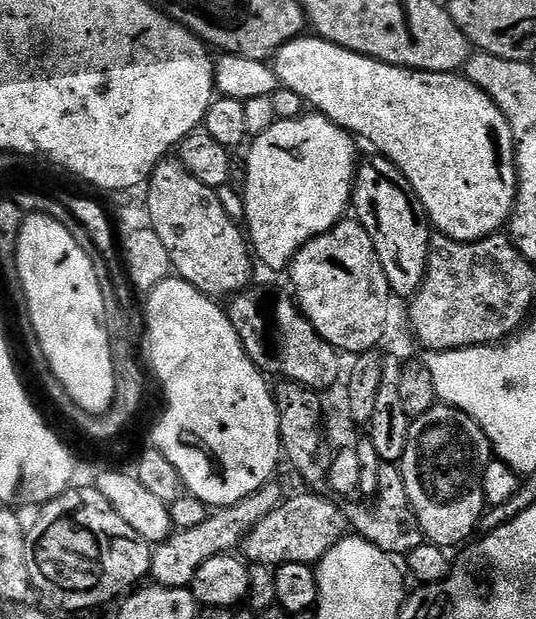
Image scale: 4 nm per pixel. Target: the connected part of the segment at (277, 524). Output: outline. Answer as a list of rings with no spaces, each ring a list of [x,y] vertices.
[[[306,493],[310,495],[294,495],[287,498],[264,521],[260,521],[244,537],[240,548],[240,555],[247,564],[261,565],[271,569],[277,569],[289,563],[307,563],[317,565],[321,559],[334,548],[339,541],[347,534],[348,522],[343,508],[338,508],[336,504],[328,499],[321,499],[318,493]]]

